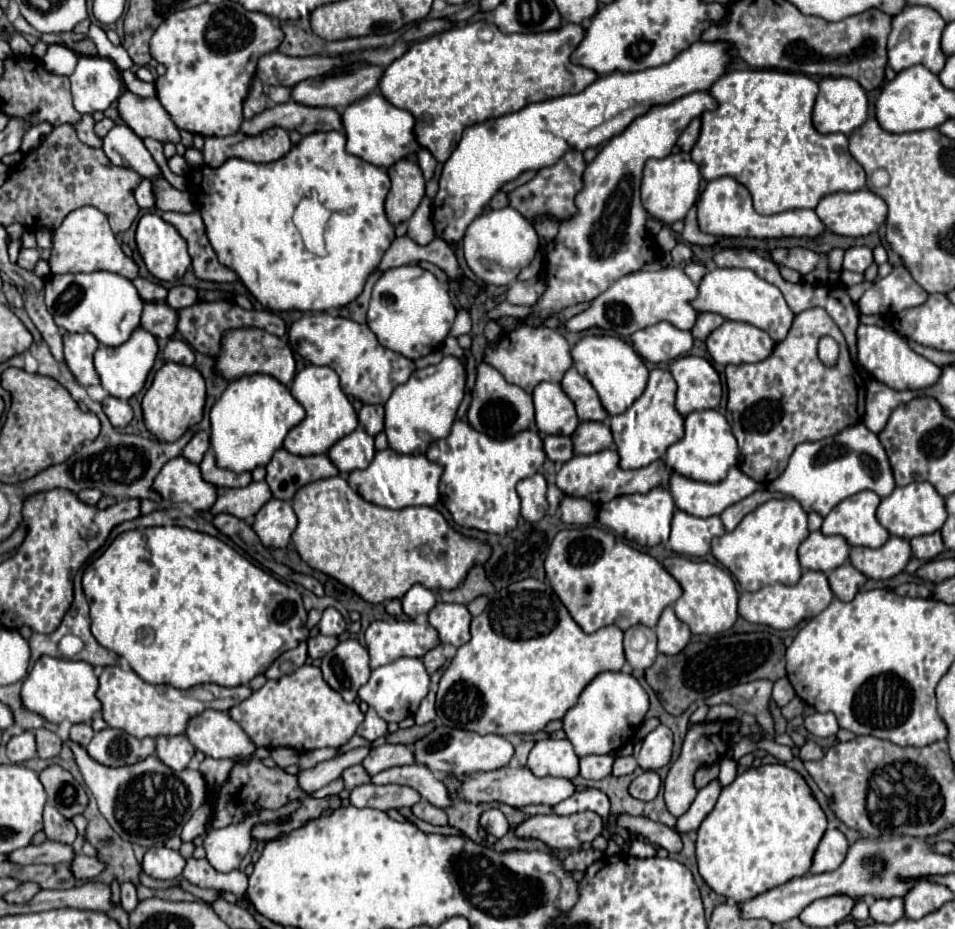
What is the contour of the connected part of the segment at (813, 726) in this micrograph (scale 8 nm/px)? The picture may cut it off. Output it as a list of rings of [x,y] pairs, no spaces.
[[[813,713],[803,717],[803,727],[815,737],[831,737],[839,731],[837,719],[833,713]]]

